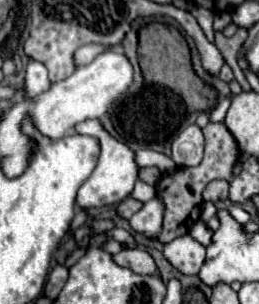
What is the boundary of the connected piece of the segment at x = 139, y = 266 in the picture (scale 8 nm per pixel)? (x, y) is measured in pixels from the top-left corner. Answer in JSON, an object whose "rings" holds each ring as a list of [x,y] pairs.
{"rings":[[[127,248],[119,254],[115,254],[113,258],[119,266],[131,268],[135,274],[155,274],[155,270],[157,270],[153,258],[145,250],[139,250],[139,248]]]}

